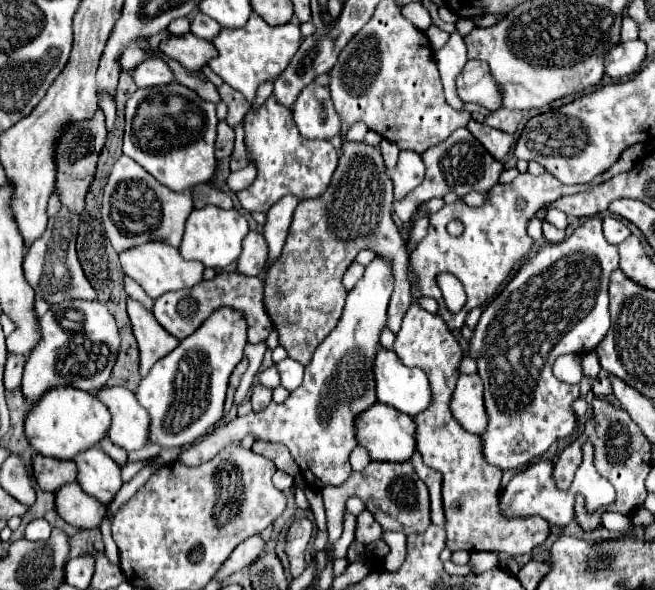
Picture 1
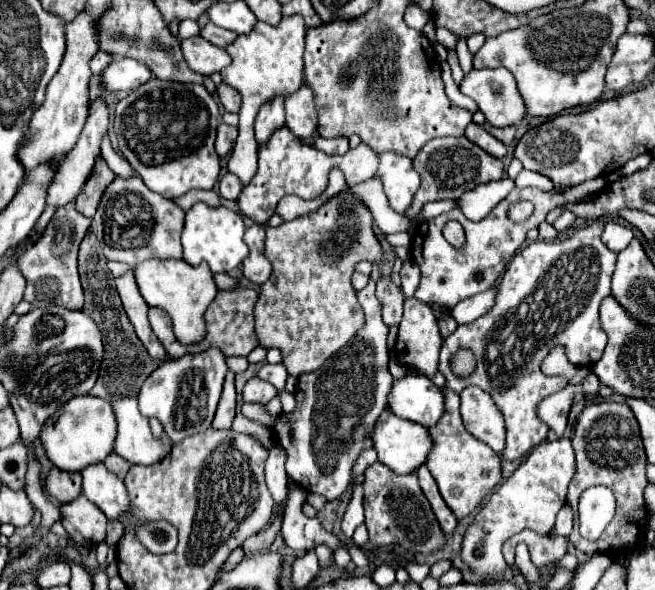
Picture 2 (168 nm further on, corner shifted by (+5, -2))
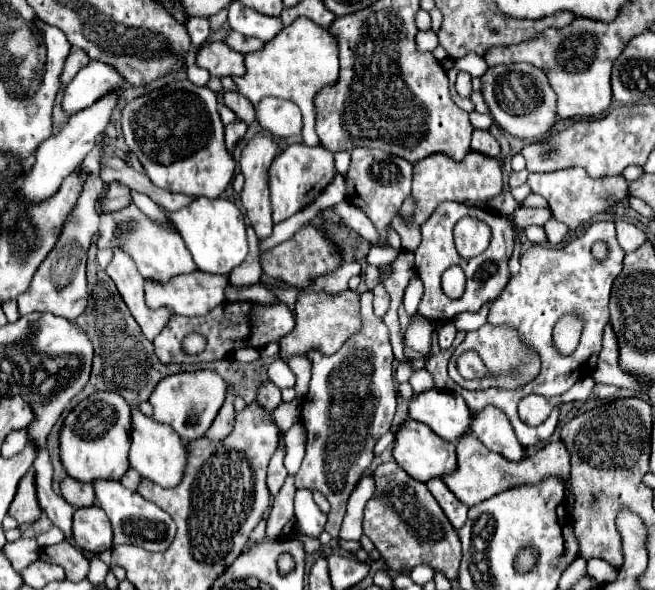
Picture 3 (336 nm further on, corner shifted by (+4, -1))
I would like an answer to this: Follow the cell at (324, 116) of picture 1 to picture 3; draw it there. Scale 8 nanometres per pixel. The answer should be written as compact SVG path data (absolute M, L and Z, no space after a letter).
M263 98L263 102L255 106L255 114L261 128L271 132L273 136L289 138L289 136L301 134L301 128L303 128L301 112L291 100Z

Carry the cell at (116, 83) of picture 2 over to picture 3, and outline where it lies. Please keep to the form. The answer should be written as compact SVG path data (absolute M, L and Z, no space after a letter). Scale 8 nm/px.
M89 62L75 74L71 84L63 88L63 100L61 108L65 114L75 114L93 102L101 98L101 94L107 94L121 86L121 76L115 72L113 66L107 66L103 62Z

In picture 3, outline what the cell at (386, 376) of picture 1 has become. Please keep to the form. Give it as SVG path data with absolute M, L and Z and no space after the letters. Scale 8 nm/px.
M435 388L421 392L409 402L409 414L413 420L429 426L439 438L453 444L471 432L473 414L459 394Z

